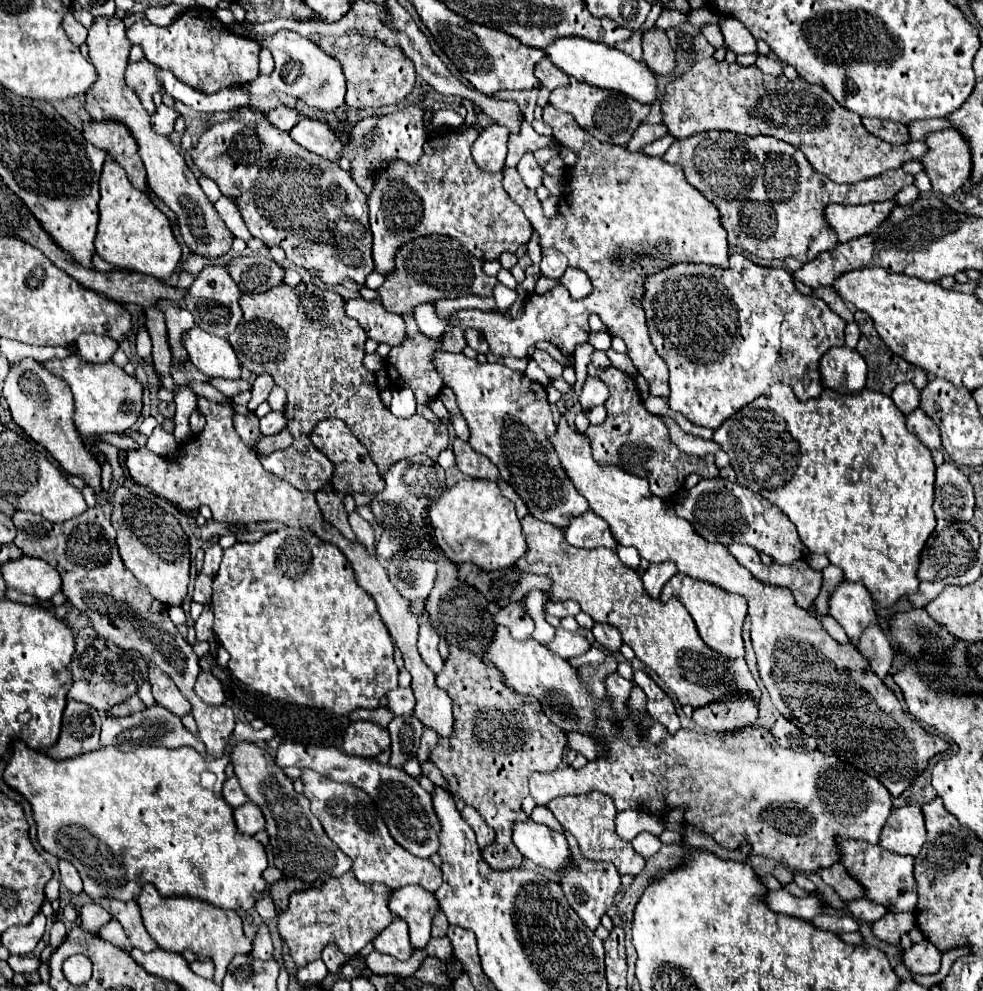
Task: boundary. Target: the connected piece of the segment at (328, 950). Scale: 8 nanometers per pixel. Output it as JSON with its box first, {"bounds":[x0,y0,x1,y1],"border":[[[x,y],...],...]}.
{"bounds":[322,945,346,973],"border":[[[328,945],[322,951],[322,961],[326,963],[330,973],[336,973],[346,963],[346,957],[344,957],[344,953],[340,949],[336,949],[336,945]]]}

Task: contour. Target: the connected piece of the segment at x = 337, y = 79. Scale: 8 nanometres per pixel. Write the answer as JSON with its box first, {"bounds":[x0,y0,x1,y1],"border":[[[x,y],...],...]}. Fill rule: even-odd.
{"bounds":[239,31,346,111],"border":[[[278,31],[276,35],[264,39],[264,47],[270,49],[274,55],[274,73],[270,77],[259,78],[254,81],[240,84],[239,87],[253,94],[270,95],[272,91],[288,93],[300,101],[304,101],[310,107],[322,109],[322,111],[334,111],[340,105],[344,105],[346,95],[346,81],[340,71],[340,63],[326,55],[320,47],[316,47],[310,39],[300,37],[294,31]]]}

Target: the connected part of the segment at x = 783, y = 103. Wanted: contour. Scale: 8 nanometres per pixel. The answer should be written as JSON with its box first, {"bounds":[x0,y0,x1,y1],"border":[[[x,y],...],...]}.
{"bounds":[662,59,928,183],"border":[[[716,59],[698,61],[686,75],[666,85],[666,93],[662,97],[662,113],[664,113],[664,125],[668,127],[668,133],[674,135],[676,139],[692,137],[696,133],[710,131],[710,129],[720,129],[720,131],[744,133],[748,137],[772,135],[776,139],[792,143],[800,147],[800,151],[808,157],[808,161],[812,163],[816,171],[820,171],[822,175],[830,177],[836,183],[858,183],[864,179],[872,179],[886,171],[896,171],[908,161],[922,159],[928,153],[928,145],[924,141],[892,145],[868,133],[862,125],[862,119],[856,113],[840,107],[836,99],[824,87],[812,85],[806,79],[790,81],[786,79],[786,75],[772,77],[762,73],[756,65],[742,67],[738,63],[716,61]]]}

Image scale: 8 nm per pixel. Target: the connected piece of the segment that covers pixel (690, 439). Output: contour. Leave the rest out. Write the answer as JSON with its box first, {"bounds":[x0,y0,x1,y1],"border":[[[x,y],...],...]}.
{"bounds":[662,417,722,457],"border":[[[662,417],[662,419],[668,423],[668,427],[672,427],[672,439],[676,439],[676,445],[680,445],[680,451],[684,451],[688,455],[704,457],[704,455],[714,455],[714,453],[718,453],[722,449],[714,441],[706,441],[702,437],[694,437],[694,435],[682,433],[680,427],[676,423],[672,423],[668,417]]]}

